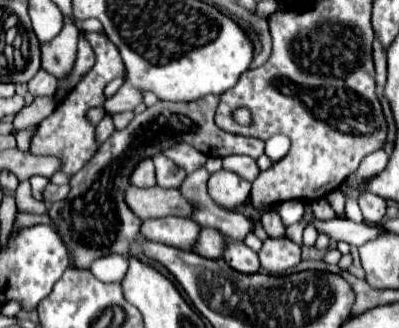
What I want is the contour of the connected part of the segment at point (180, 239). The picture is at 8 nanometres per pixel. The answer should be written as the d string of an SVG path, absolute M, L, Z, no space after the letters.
M160 217L142 221L140 235L150 241L158 241L170 247L188 249L198 239L198 223L184 217Z

